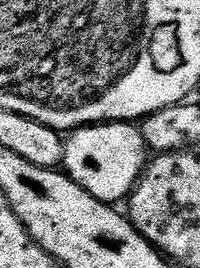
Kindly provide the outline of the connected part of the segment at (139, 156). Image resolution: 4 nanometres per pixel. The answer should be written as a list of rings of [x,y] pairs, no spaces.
[[[104,122],[81,126],[65,139],[62,166],[80,188],[107,204],[129,199],[148,161],[148,147],[141,129],[129,122]]]

